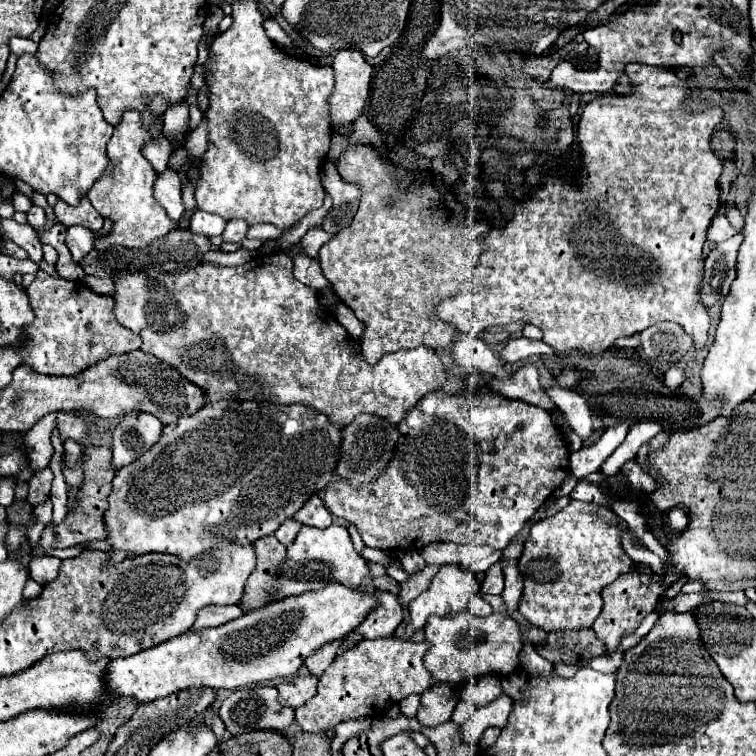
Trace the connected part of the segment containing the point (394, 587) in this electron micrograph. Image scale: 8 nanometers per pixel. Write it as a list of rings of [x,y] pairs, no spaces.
[[[384,575],[384,577],[378,577],[378,579],[372,579],[372,585],[374,585],[378,591],[390,591],[390,593],[394,593],[394,595],[396,595],[398,589],[400,589],[398,583],[392,581],[392,579],[386,577],[386,575]]]

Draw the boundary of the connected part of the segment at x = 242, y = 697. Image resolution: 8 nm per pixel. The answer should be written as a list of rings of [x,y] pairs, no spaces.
[[[250,687],[250,689],[236,689],[232,691],[220,707],[220,719],[224,721],[226,729],[232,735],[252,733],[252,731],[278,731],[284,733],[292,721],[294,721],[294,709],[284,707],[278,701],[278,689],[276,687]]]

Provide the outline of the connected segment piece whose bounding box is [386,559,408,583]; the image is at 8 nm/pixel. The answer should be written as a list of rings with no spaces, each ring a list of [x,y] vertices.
[[[394,559],[394,563],[390,563],[390,565],[386,565],[386,573],[392,577],[392,579],[396,579],[398,583],[400,581],[406,581],[408,579],[408,573],[400,567],[400,563],[398,563],[398,559]]]

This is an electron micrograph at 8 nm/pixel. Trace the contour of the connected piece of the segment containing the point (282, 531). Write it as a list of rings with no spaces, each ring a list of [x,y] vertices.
[[[288,519],[288,521],[284,521],[284,525],[280,525],[280,529],[276,529],[276,539],[282,543],[282,545],[290,545],[294,539],[296,539],[296,535],[298,535],[298,529],[300,529],[302,525],[300,523],[296,523],[296,521],[292,521],[292,519]]]

